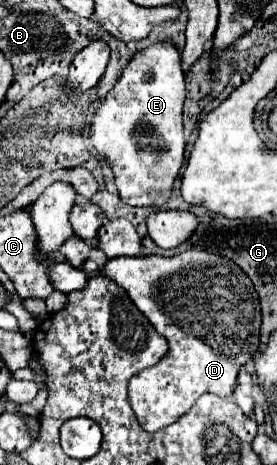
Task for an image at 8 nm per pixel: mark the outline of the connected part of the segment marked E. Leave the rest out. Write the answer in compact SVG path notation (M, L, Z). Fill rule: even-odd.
M156 43L138 53L122 71L116 87L98 109L90 135L98 153L110 163L120 197L128 205L160 207L170 199L172 185L184 163L182 133L184 73L172 43Z

